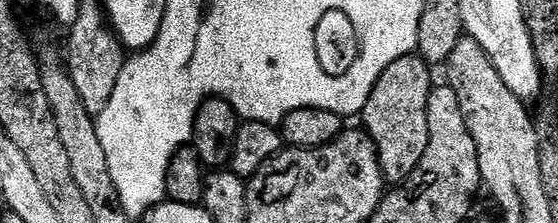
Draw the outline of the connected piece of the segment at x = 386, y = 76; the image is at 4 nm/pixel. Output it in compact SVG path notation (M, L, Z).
M410 54L391 62L387 70L377 80L377 85L367 98L363 113L364 131L373 137L377 145L377 157L381 163L381 173L390 185L400 186L412 176L429 141L427 106L429 95L433 93L435 81L430 65L420 56Z

